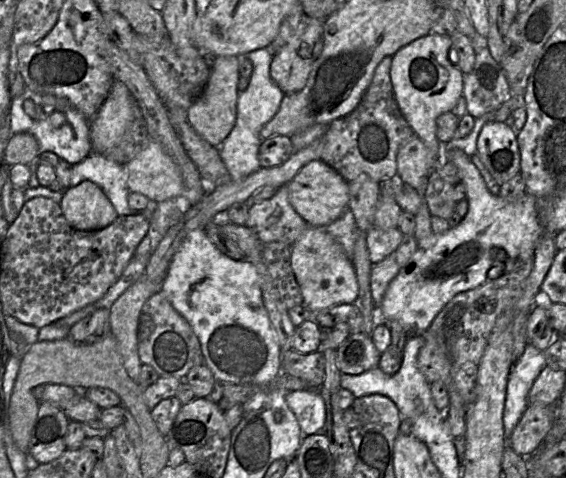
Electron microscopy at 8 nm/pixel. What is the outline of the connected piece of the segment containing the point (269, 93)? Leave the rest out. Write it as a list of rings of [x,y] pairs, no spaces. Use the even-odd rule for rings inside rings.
[[[267,48],[256,49],[243,55],[252,62],[252,73],[247,88],[237,95],[235,125],[219,146],[221,158],[233,180],[242,179],[260,168],[260,130],[277,112],[284,95],[270,77],[272,55]]]

